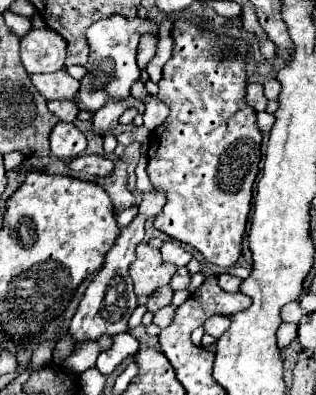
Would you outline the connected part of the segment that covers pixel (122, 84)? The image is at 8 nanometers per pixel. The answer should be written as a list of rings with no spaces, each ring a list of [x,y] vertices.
[[[110,16],[90,26],[88,32],[90,58],[86,64],[86,76],[80,80],[80,90],[78,90],[80,108],[94,112],[106,106],[110,100],[126,100],[130,96],[130,86],[140,76],[140,68],[136,64],[136,48],[144,32],[156,34],[156,26],[150,20],[142,22],[140,18],[128,20],[122,16]]]

